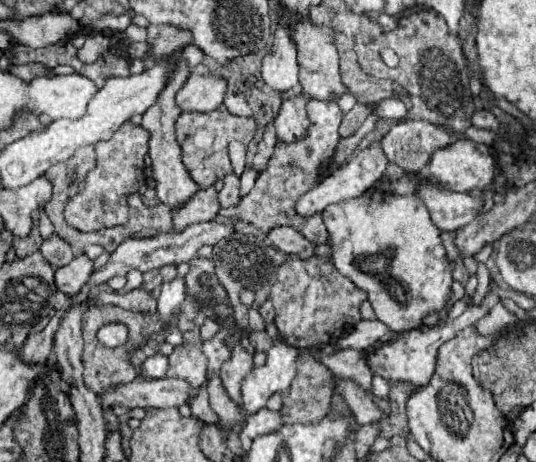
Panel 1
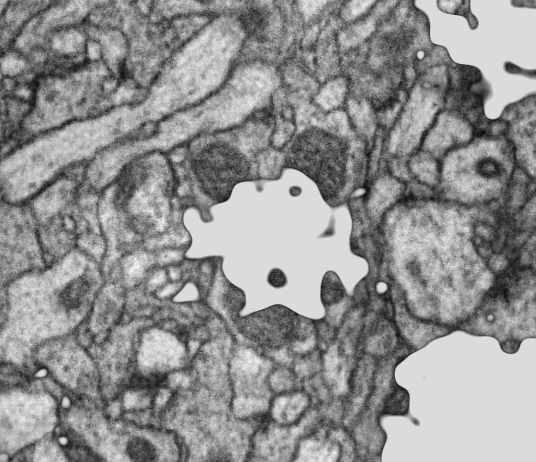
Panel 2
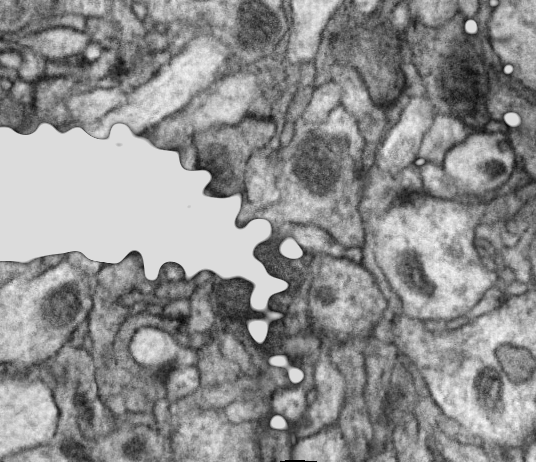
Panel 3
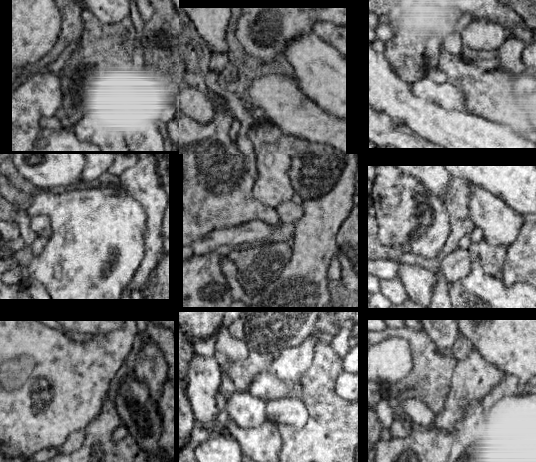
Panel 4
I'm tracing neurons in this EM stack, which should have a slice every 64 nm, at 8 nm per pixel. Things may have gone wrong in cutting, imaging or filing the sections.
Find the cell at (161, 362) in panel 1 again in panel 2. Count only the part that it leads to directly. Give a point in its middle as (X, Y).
(179, 381)

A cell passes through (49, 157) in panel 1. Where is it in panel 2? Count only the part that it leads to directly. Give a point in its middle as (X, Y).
(203, 65)

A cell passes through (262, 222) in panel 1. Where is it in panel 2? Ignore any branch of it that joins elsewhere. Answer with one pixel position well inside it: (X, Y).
(328, 162)

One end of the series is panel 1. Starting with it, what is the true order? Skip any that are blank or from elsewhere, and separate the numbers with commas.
1, 3, 4, 2

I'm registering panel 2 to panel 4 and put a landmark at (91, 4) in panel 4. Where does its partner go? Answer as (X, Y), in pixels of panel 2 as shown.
(455, 7)

